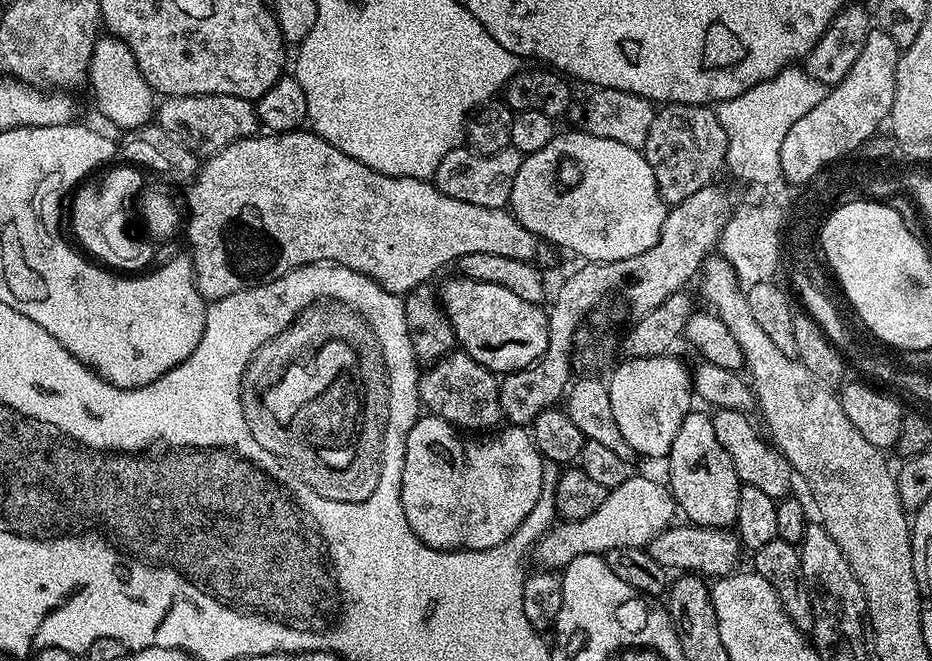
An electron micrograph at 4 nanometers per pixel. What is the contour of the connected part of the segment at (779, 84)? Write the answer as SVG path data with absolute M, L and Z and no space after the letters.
M800 66L784 68L774 78L766 82L758 82L746 90L746 94L738 94L738 98L723 100L715 105L714 111L718 122L722 122L722 130L726 130L727 171L732 171L746 182L753 181L756 175L763 175L764 158L773 159L778 144L786 139L786 133L798 118L810 114L822 98L826 98L828 88L818 82L807 70Z

